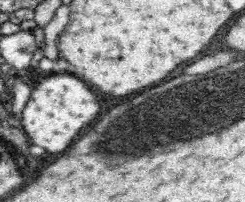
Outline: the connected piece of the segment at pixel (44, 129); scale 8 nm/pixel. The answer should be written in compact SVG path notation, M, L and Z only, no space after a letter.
M51 72L47 77L38 77L31 97L25 103L18 119L31 144L43 147L49 153L61 153L99 115L99 111L101 103L97 95L93 95L93 91L81 79L71 72Z

